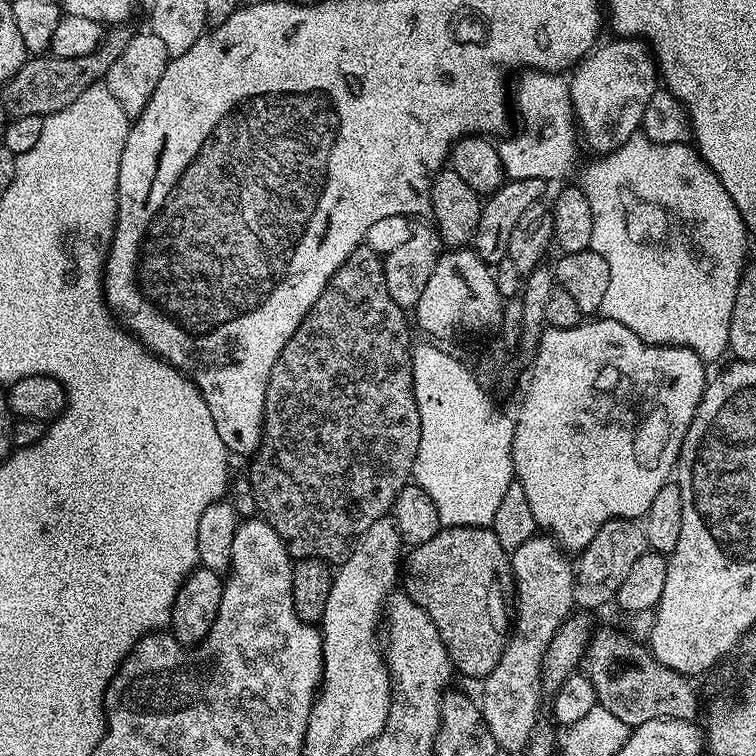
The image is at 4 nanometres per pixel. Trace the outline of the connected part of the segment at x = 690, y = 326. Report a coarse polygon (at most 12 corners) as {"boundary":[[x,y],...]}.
{"boundary":[[637,134],[578,184],[647,344],[729,351],[748,227],[691,143]]}

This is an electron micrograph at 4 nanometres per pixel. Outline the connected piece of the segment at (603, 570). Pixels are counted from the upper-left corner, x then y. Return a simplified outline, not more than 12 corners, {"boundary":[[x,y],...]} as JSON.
{"boundary":[[612,519],[573,571],[575,605],[610,604],[648,550],[643,527]]}

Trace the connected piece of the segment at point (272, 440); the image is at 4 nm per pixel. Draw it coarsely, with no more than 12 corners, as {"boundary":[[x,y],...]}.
{"boundary":[[354,249],[282,346],[246,477],[293,561],[413,479],[405,309]]}

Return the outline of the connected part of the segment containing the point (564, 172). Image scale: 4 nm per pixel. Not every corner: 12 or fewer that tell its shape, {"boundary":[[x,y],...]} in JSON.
{"boundary":[[528,70],[520,133],[499,141],[508,180],[560,180],[576,160],[569,77]]}

